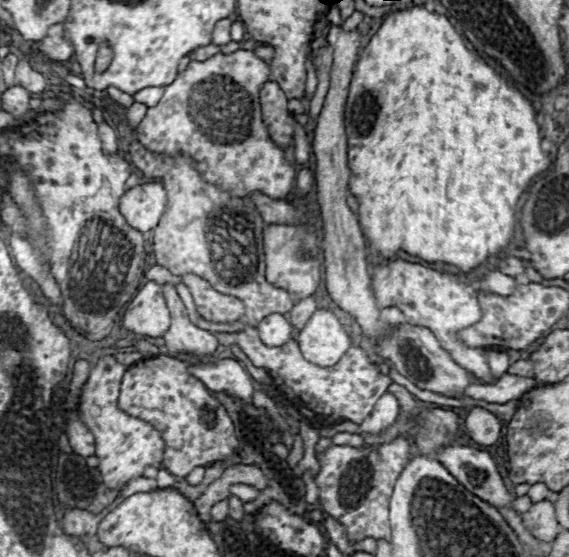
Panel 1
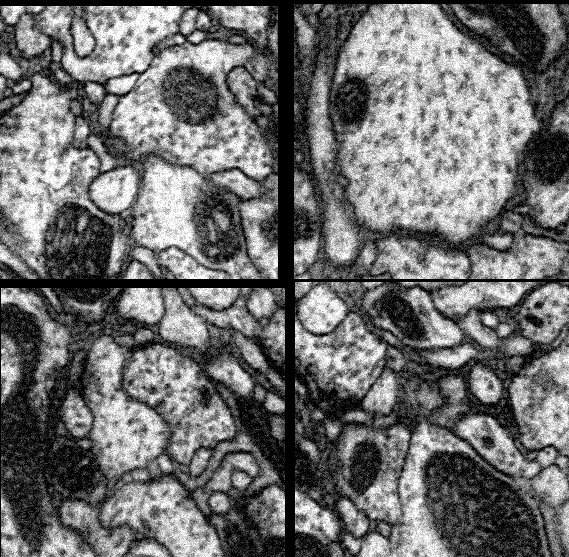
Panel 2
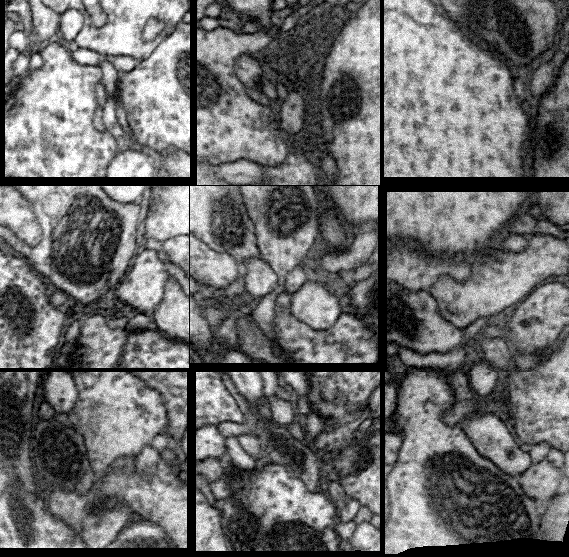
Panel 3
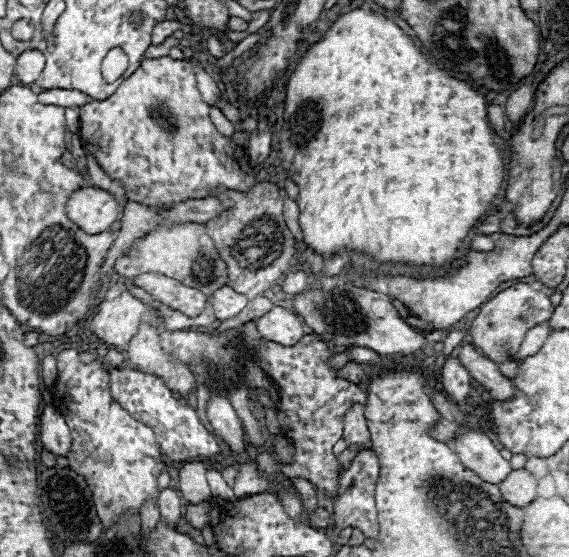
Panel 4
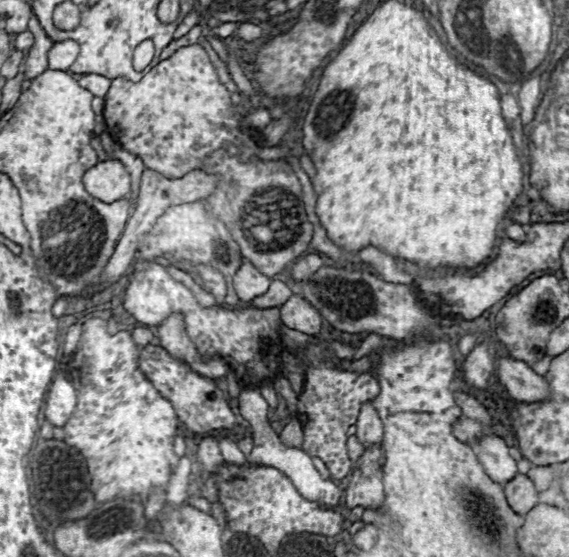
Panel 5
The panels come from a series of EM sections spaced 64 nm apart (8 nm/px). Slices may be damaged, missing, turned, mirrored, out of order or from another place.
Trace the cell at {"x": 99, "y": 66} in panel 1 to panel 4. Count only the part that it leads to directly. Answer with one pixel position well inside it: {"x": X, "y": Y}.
{"x": 55, "y": 8}

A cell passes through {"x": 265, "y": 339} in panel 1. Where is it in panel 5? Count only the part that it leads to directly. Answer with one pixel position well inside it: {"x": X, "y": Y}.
{"x": 249, "y": 282}

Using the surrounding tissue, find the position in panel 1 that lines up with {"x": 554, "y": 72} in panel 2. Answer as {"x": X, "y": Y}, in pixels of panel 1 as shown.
{"x": 560, "y": 108}

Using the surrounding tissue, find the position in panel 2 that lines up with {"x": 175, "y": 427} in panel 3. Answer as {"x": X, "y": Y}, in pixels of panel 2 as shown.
{"x": 183, "y": 450}

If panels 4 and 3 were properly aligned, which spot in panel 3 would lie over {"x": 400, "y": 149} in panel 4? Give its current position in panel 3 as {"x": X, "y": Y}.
{"x": 434, "y": 130}

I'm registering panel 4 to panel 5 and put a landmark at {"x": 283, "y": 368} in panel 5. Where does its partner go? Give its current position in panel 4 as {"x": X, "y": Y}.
{"x": 258, "y": 381}

